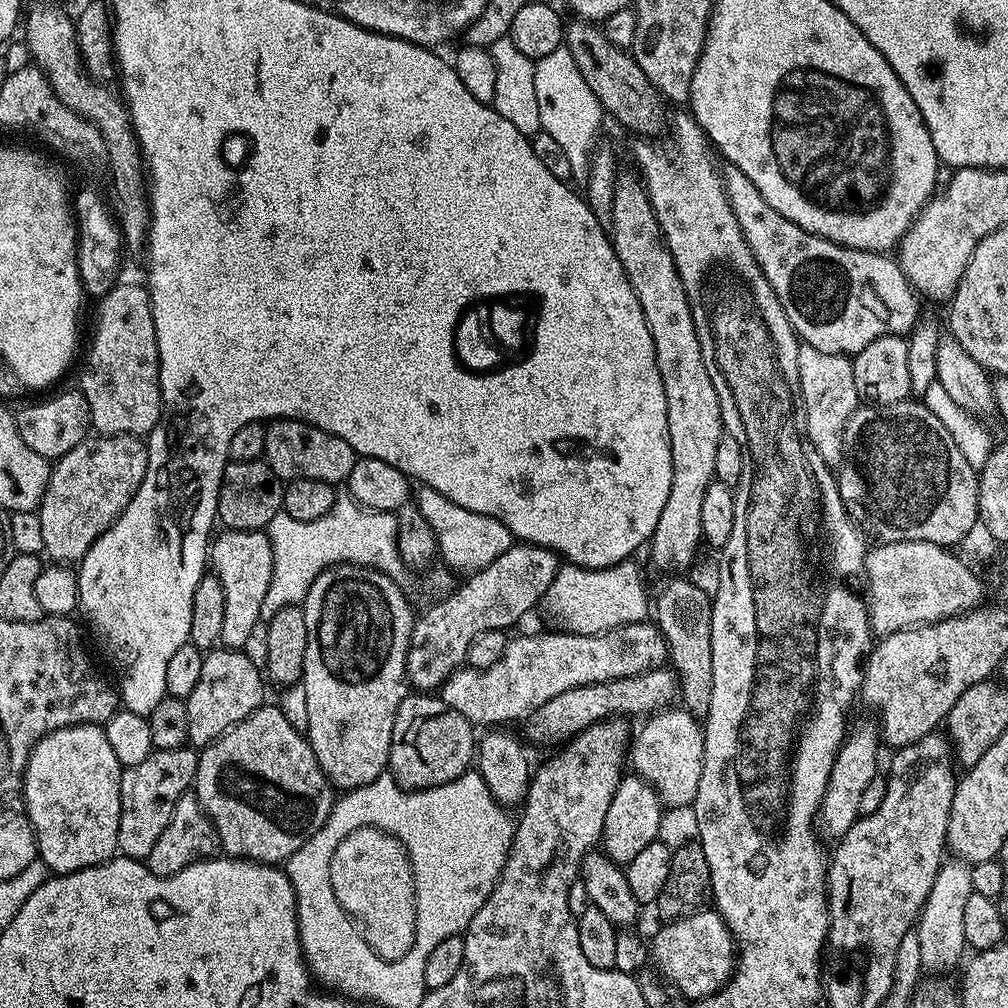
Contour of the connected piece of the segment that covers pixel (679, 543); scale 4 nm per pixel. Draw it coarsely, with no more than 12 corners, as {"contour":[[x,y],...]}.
{"contour":[[639,175],[616,178],[610,239],[666,390],[670,498],[652,564],[702,548],[726,433],[692,307]]}

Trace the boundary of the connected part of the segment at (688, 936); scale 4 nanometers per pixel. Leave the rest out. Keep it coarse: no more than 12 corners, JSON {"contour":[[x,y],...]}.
{"contour":[[701,910],[659,926],[650,960],[685,996],[717,992],[732,931]]}

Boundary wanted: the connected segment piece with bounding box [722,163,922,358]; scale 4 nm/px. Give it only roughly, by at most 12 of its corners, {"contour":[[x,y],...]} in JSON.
{"contour":[[725,163],[730,210],[803,343],[852,358],[922,316],[891,255],[782,218]]}

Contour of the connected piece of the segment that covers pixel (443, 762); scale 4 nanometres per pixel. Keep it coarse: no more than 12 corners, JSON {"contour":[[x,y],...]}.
{"contour":[[436,694],[398,706],[390,775],[406,789],[469,771],[474,725]]}

